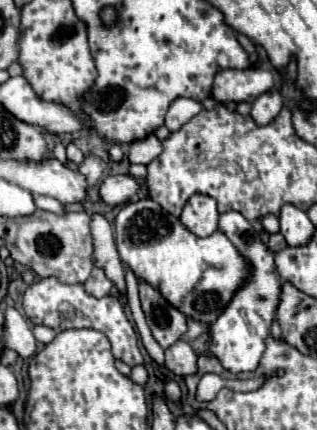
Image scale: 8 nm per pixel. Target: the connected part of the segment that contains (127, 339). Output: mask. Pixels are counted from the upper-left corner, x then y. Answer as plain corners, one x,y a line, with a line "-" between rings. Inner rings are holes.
50,276
50,278
42,278
28,286
28,290
24,292
24,312
34,326
48,326
56,334
62,330
68,330
68,328
100,330
108,336
108,340
112,344
114,358
126,362
128,366
142,364
136,330
134,330
132,322
128,320
124,306
120,304
120,300
116,296
108,294
102,298
94,298
92,294
88,294
84,290
84,284
64,284
58,278

